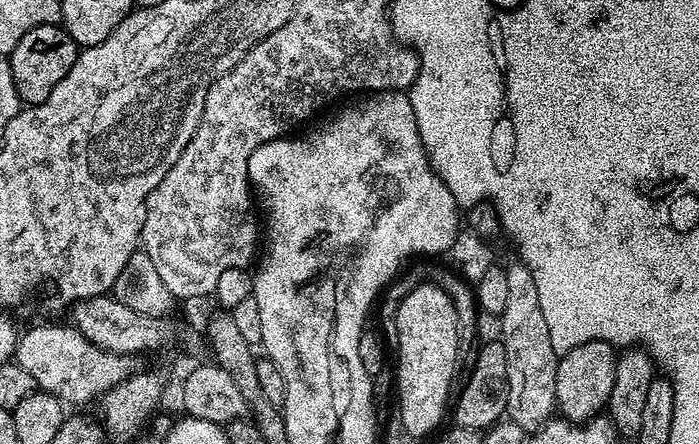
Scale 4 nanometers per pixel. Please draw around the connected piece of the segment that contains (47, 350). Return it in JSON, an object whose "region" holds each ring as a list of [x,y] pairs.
{"region":[[[40,324],[29,332],[21,331],[14,363],[22,366],[30,378],[34,378],[39,391],[58,397],[65,406],[99,401],[100,397],[130,375],[134,365],[128,361],[131,359],[127,355],[105,352],[75,328],[64,324]]]}

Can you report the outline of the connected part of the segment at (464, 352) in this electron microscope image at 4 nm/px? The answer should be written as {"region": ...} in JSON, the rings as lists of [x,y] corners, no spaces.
{"region":[[[423,260],[415,261],[409,265],[391,284],[384,290],[381,300],[378,304],[378,312],[380,308],[380,330],[385,341],[394,346],[397,342],[397,310],[402,298],[406,298],[411,290],[416,288],[416,285],[428,281],[434,285],[440,286],[444,293],[447,294],[451,301],[454,302],[454,310],[457,315],[457,331],[458,340],[464,340],[464,348],[458,346],[458,357],[461,361],[468,362],[475,357],[478,348],[478,340],[476,338],[476,330],[478,328],[478,305],[476,303],[475,291],[473,287],[466,281],[457,271],[451,267],[446,268],[442,264],[436,262],[422,262]]]}

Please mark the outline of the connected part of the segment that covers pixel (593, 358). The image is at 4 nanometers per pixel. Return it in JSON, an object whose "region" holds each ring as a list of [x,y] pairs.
{"region":[[[595,340],[576,344],[574,350],[565,352],[559,357],[556,406],[563,419],[583,422],[601,415],[607,409],[610,390],[614,390],[617,355],[617,349],[613,345]]]}

